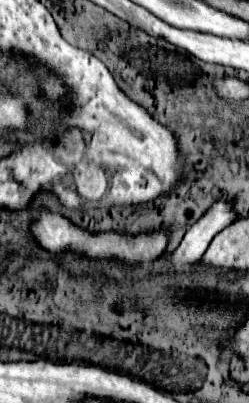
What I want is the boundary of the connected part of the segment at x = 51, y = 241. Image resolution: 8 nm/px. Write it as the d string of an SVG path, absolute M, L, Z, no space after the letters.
M38 209L38 217L30 223L30 231L36 237L36 241L48 249L50 253L60 253L60 251L76 251L76 253L86 253L90 257L120 257L128 261L150 261L158 255L164 253L168 245L168 229L144 233L144 235L124 235L118 231L84 231L84 227L74 225L70 219L52 213L48 209Z

